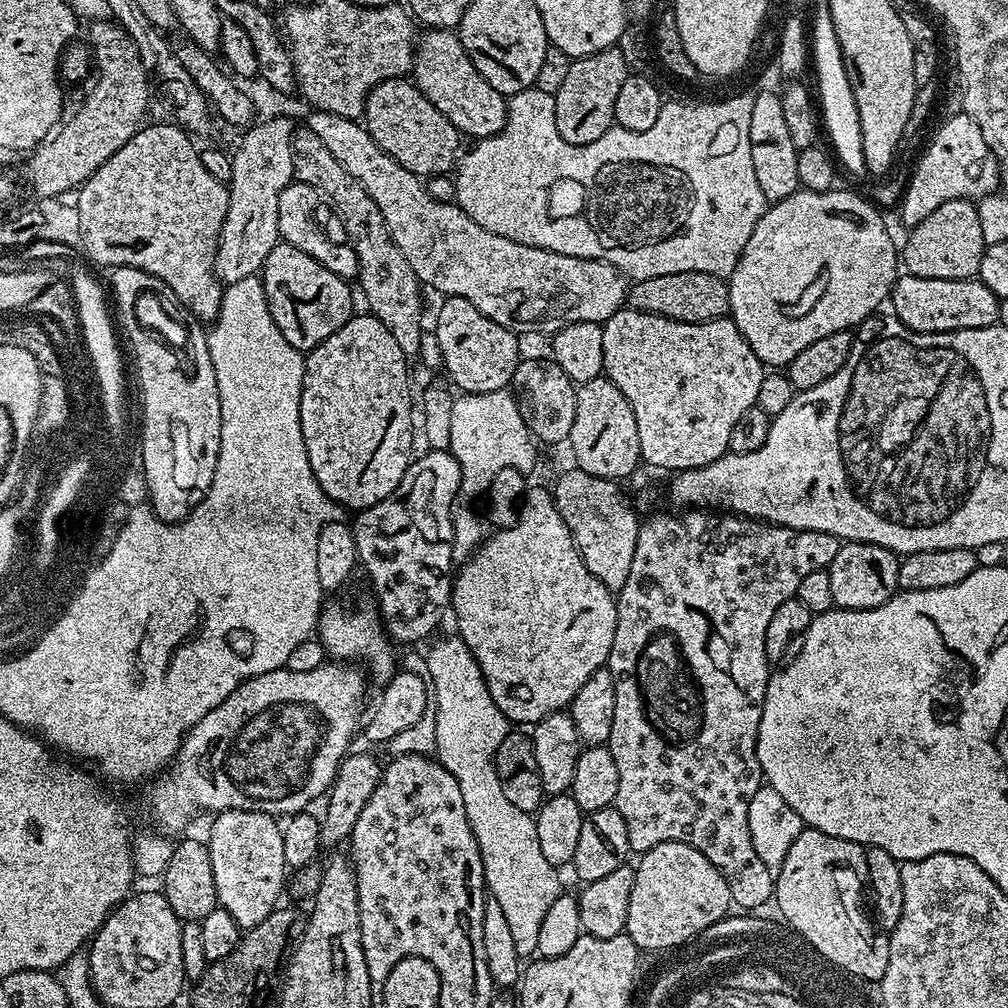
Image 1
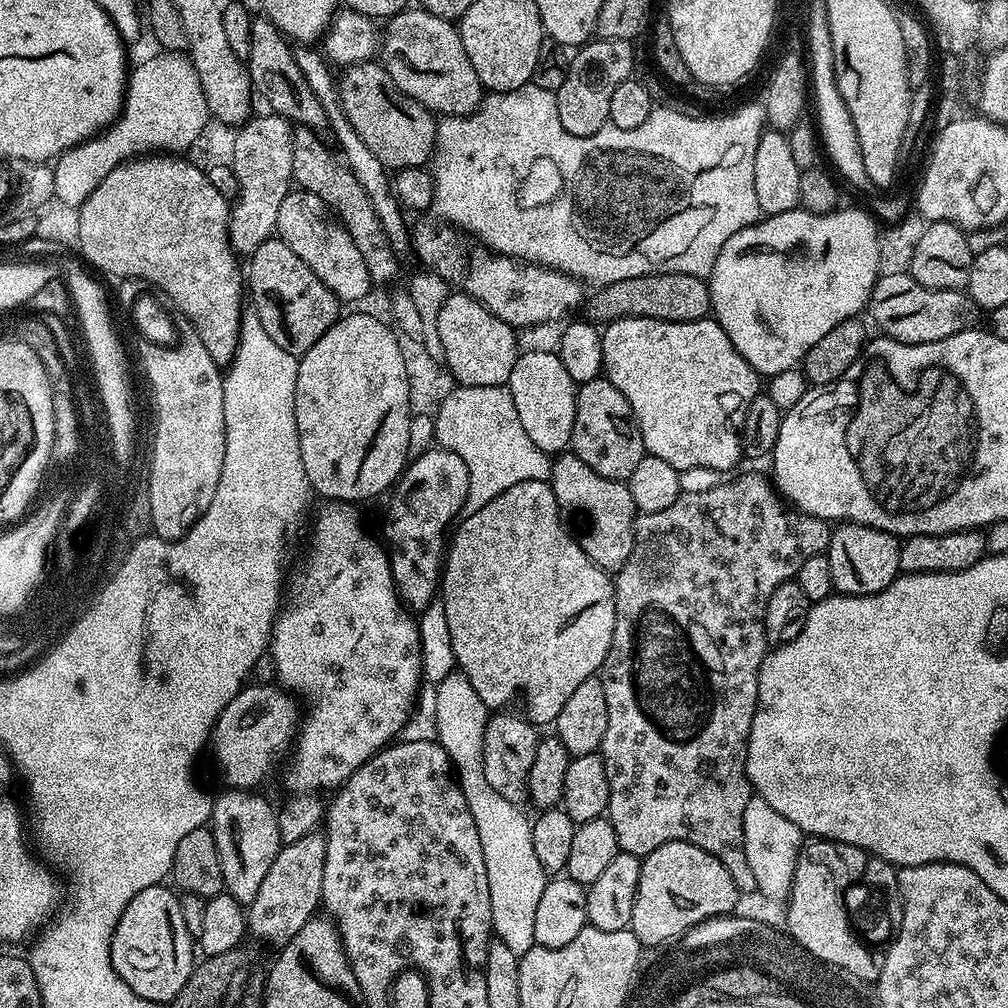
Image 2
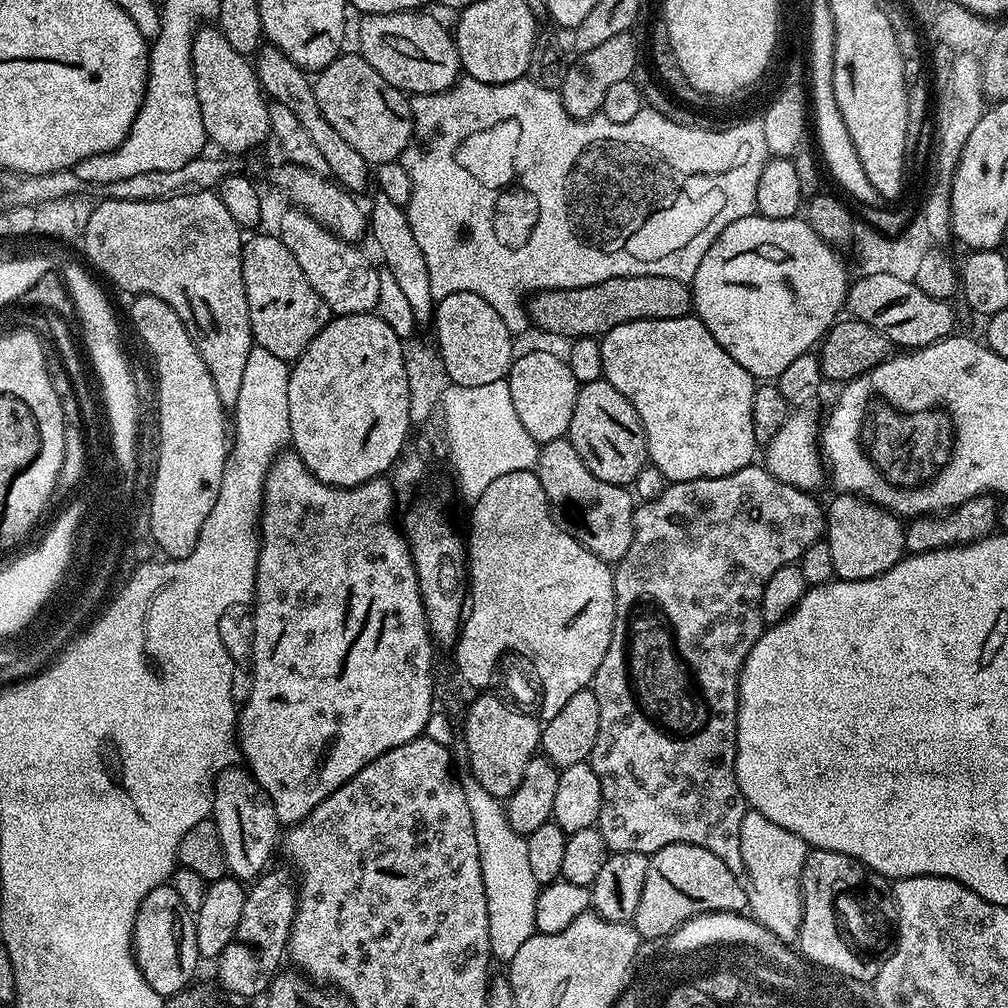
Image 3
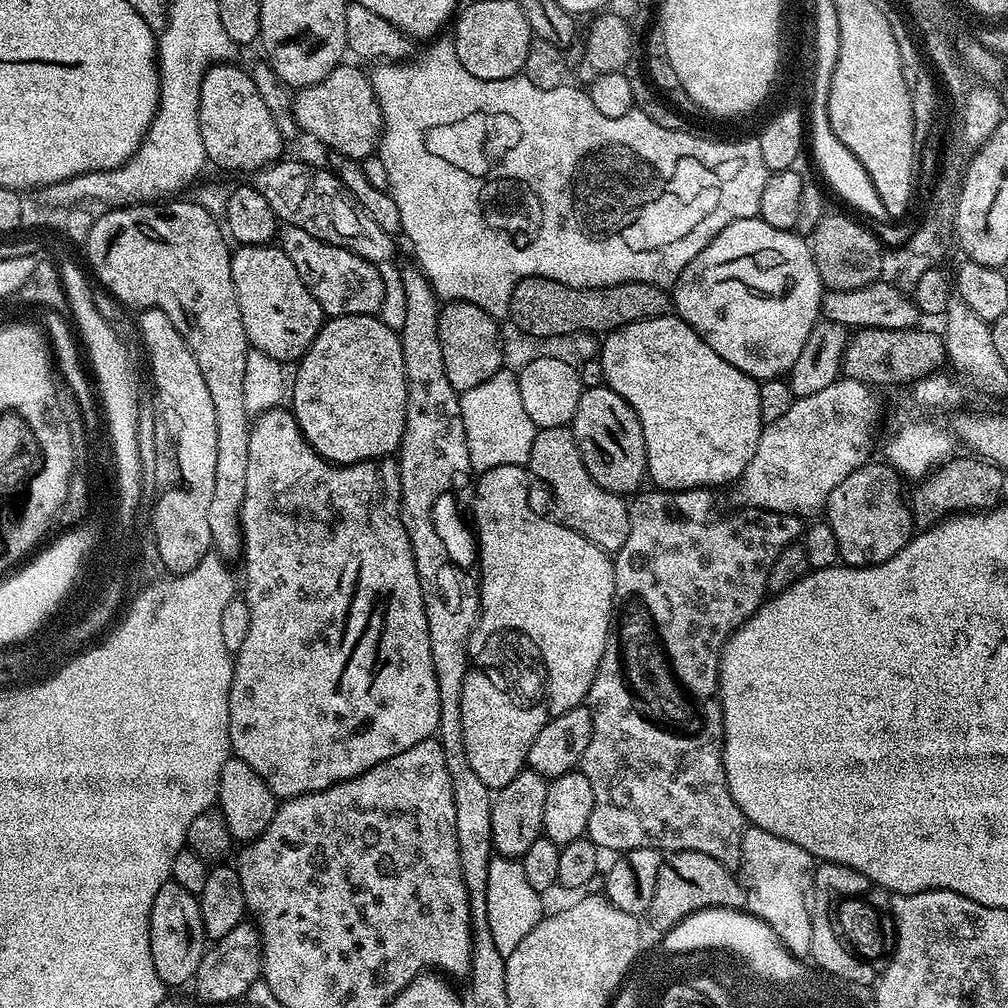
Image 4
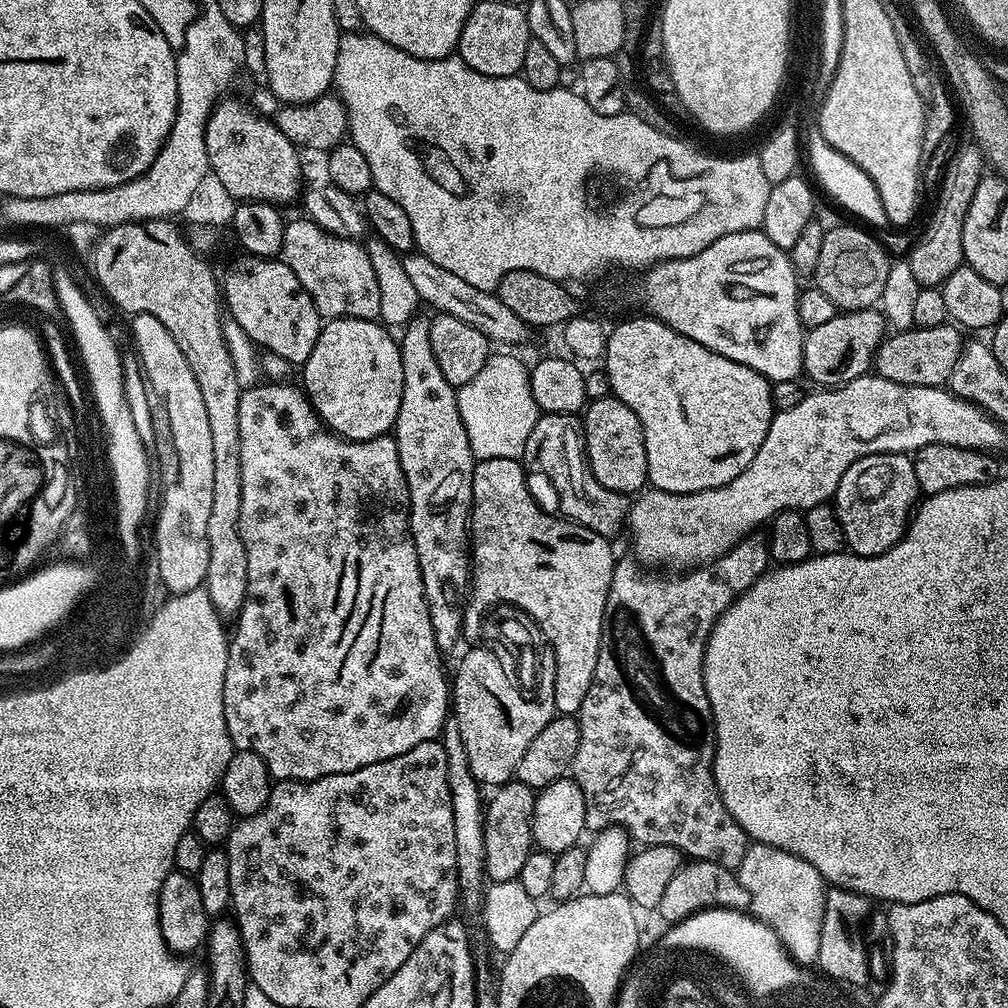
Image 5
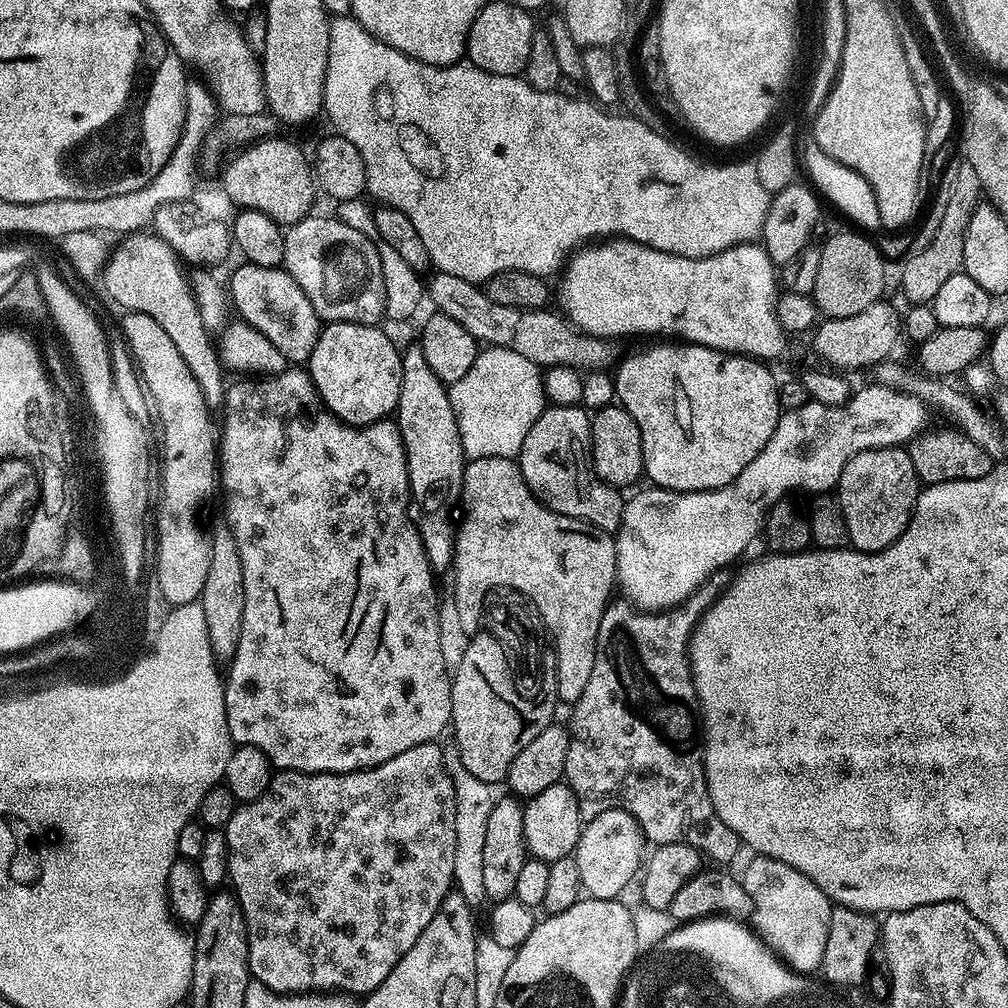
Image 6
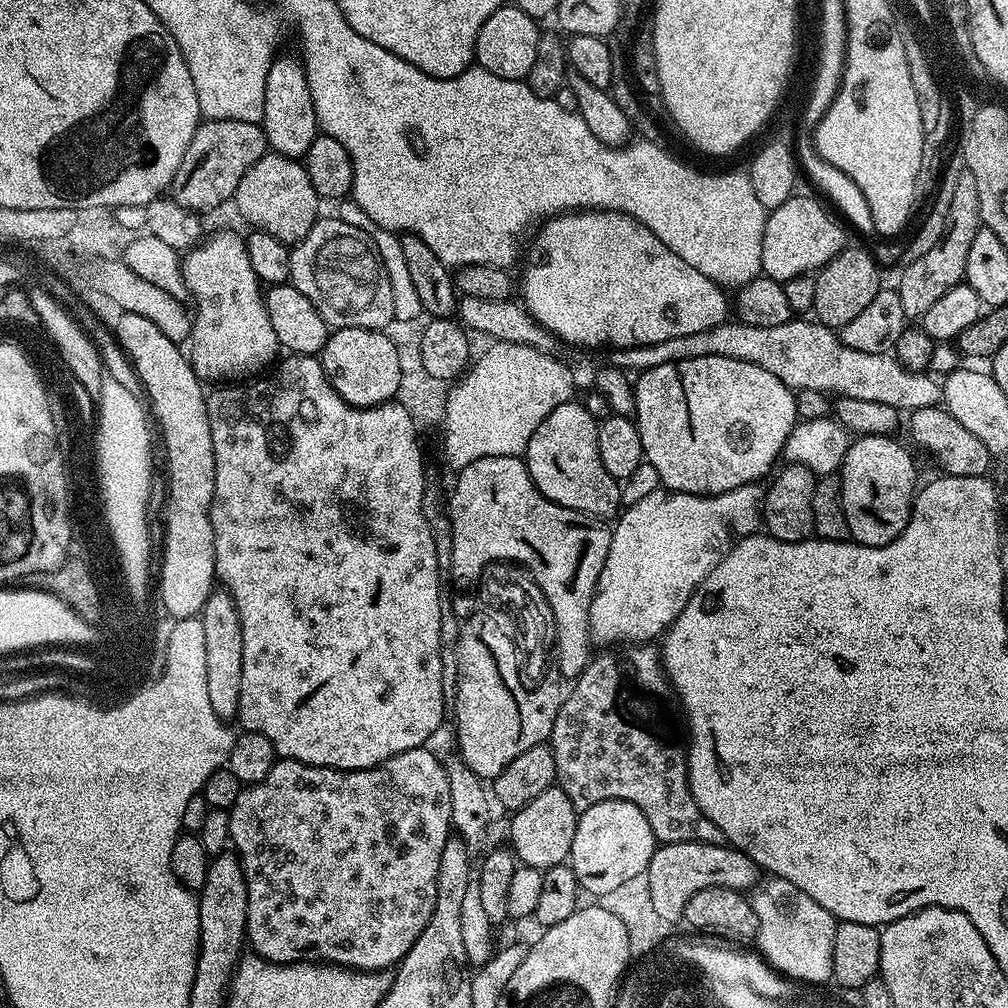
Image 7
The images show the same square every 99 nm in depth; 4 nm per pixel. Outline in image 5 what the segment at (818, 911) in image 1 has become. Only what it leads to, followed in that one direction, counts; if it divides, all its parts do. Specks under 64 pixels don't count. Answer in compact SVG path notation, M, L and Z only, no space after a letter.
M829 887L824 894L822 934L818 938L816 964L823 975L840 982L845 980L870 980L868 952L864 949L864 936L860 931L868 920L873 901L845 888Z

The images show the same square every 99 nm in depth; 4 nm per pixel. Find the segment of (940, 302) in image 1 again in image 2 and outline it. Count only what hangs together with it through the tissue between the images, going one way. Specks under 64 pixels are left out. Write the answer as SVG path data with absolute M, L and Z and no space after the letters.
M908 272L890 273L881 275L876 281L872 297L868 300L867 315L872 315L872 320L877 324L883 335L891 340L906 342L907 344L921 344L922 342L938 342L942 338L950 338L950 334L965 332L977 323L978 309L974 301L964 290L934 290L922 286Z

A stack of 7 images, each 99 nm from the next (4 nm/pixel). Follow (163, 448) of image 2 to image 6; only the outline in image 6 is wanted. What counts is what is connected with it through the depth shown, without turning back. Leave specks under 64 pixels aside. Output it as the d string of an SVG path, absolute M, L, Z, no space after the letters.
M128 312L125 317L122 329L128 351L133 360L144 366L143 375L148 376L147 384L152 384L152 392L156 392L156 404L160 416L166 417L168 432L168 464L162 469L164 497L156 520L160 531L160 561L156 564L154 584L168 592L172 606L195 604L210 571L212 542L209 533L200 529L199 520L200 507L218 492L218 428L212 425L213 413L170 334L150 314Z

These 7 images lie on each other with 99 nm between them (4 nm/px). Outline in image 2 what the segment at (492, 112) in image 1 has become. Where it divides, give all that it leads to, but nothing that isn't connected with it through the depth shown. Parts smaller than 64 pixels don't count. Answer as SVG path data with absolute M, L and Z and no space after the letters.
M416 6L396 13L387 24L388 32L382 38L382 62L404 94L441 117L469 116L479 108L486 89L478 74L474 74L474 66L470 66L460 29L453 21Z

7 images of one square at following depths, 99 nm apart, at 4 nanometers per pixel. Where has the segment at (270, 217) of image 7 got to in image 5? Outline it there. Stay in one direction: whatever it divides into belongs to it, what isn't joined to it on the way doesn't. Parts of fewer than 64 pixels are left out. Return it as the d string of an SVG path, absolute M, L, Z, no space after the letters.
M221 99L217 103L206 122L204 137L209 169L237 201L263 200L266 204L285 206L302 192L301 153L269 117L267 120L251 112L246 105L228 99Z

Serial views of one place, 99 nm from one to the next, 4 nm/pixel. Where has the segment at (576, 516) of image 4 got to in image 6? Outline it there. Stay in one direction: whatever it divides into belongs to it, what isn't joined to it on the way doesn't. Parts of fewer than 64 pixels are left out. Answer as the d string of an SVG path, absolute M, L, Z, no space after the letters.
M545 407L522 442L518 463L532 493L558 514L584 520L604 532L619 529L626 500L592 469L592 416L583 407Z

